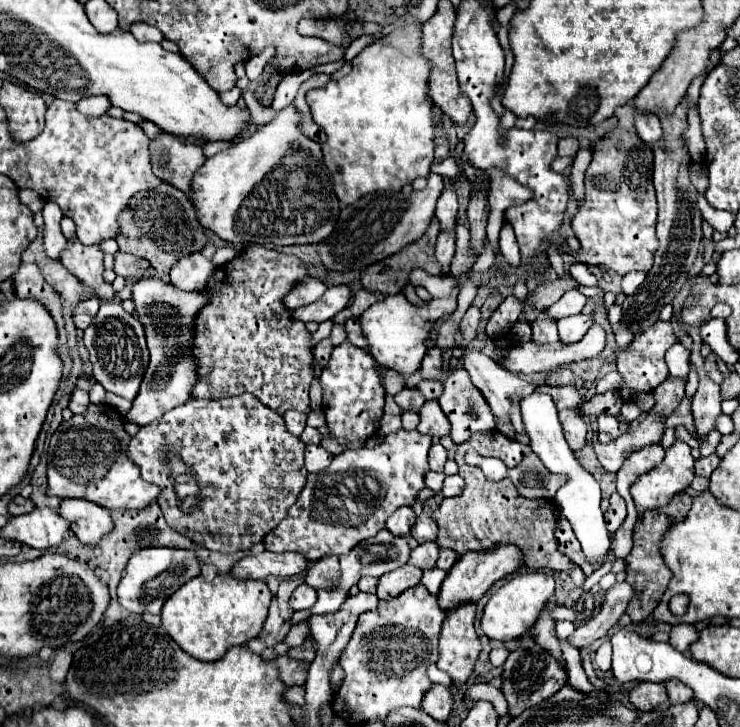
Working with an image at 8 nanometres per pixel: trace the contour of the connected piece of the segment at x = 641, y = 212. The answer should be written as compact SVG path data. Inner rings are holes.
M620 128L604 136L594 148L594 158L586 170L584 204L572 218L572 230L580 240L580 250L566 252L584 264L600 264L620 276L632 270L648 272L656 248L656 194L652 184L652 150Z

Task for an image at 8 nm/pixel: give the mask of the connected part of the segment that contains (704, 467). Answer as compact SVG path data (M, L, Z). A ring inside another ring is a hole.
M712 454L706 458L696 460L694 470L696 470L698 476L706 476L708 478L714 472L714 468L718 467L718 464L720 464L720 458L716 454Z

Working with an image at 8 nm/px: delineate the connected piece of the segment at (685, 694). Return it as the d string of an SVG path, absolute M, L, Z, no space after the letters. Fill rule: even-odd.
M668 680L666 682L666 688L668 688L668 698L670 698L670 704L684 704L684 702L690 702L692 700L692 692L690 688L686 688L686 684L678 682L678 680Z

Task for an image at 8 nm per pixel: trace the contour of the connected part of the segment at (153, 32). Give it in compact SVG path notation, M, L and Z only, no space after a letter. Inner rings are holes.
M134 24L130 30L138 42L162 42L164 36L158 32L158 28L150 28L148 24Z

